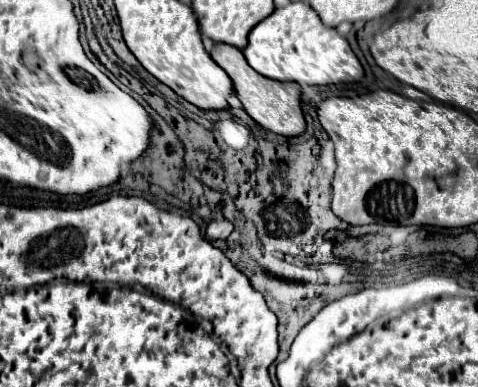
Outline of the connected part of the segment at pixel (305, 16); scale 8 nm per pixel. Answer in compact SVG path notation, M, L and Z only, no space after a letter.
M290 2L288 6L276 8L268 18L264 18L250 32L244 56L258 74L282 82L322 86L358 82L364 76L364 68L352 52L348 40L334 28L324 26L318 14L304 2Z

